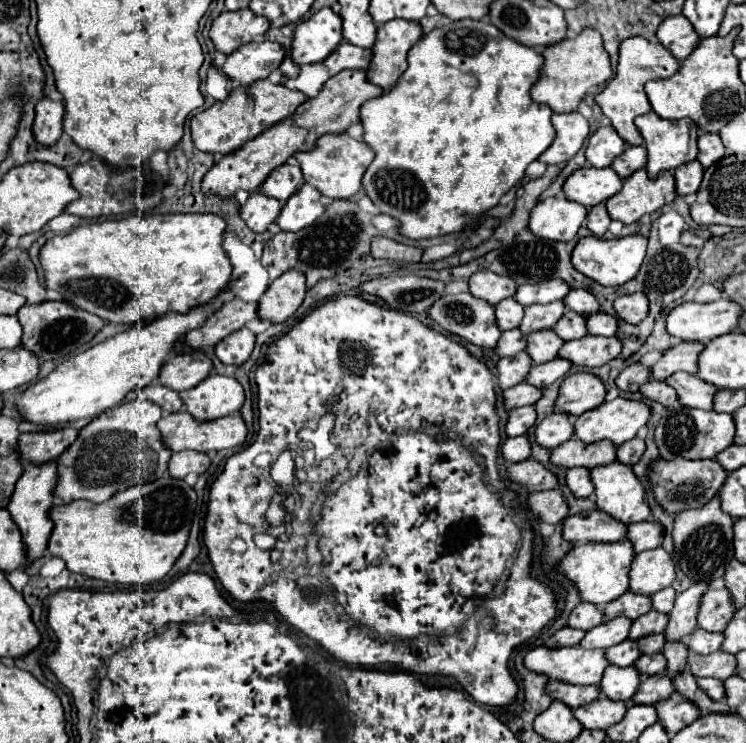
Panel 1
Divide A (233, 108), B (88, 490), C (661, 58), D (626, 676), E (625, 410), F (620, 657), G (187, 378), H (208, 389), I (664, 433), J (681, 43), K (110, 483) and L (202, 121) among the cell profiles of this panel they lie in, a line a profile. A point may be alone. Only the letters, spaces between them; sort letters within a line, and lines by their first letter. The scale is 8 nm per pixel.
A L
B K
C
D
E
F
G
H
I
J

